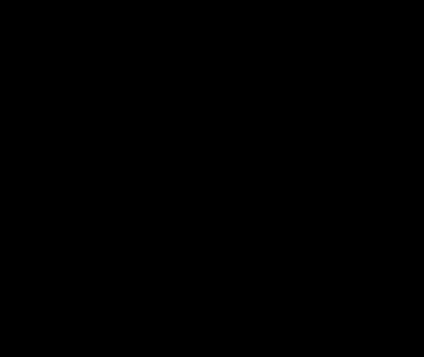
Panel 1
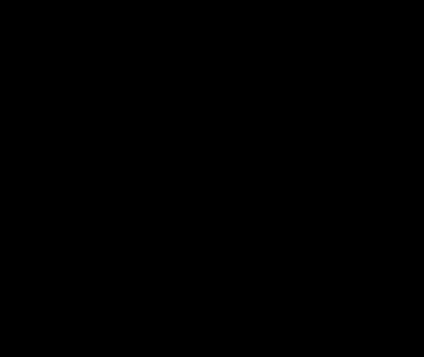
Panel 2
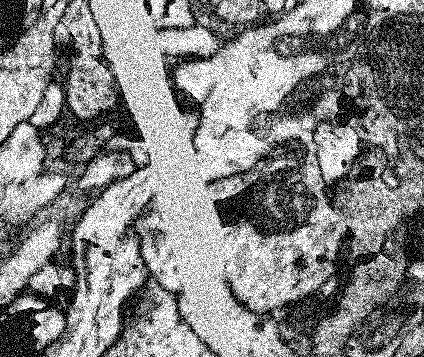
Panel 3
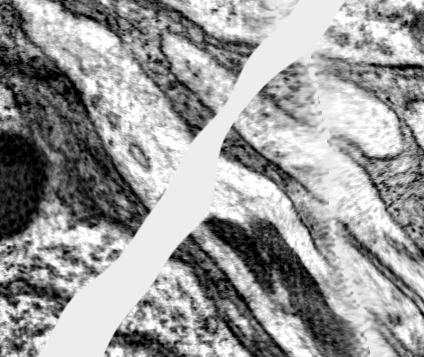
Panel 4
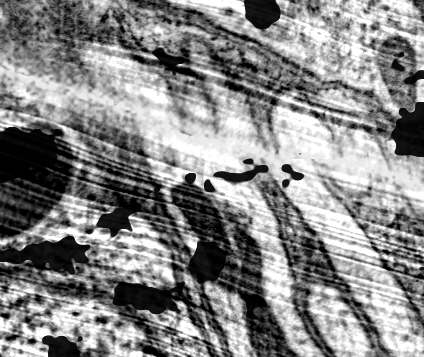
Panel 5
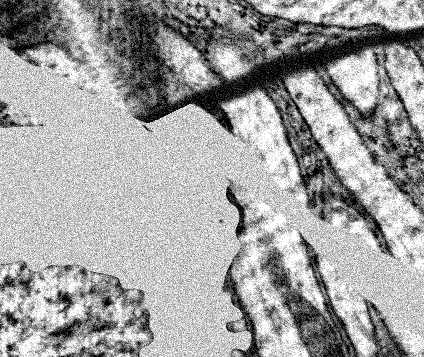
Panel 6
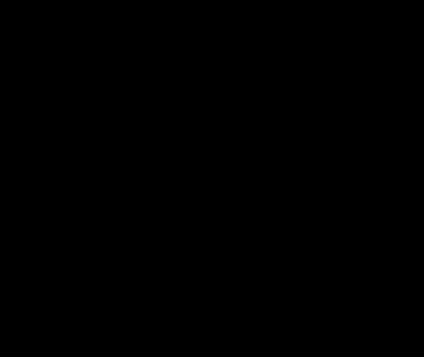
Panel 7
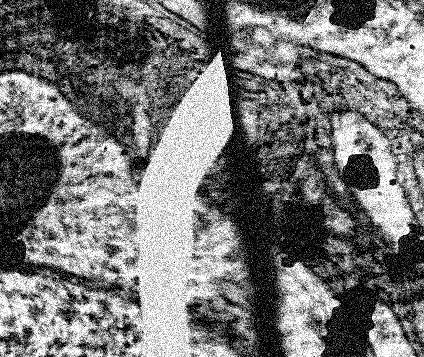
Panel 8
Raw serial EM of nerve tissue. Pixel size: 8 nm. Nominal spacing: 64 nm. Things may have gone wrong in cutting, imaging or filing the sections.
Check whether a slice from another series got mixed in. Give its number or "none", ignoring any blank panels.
3

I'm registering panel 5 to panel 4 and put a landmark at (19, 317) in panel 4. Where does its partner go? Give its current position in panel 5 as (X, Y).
(10, 311)

